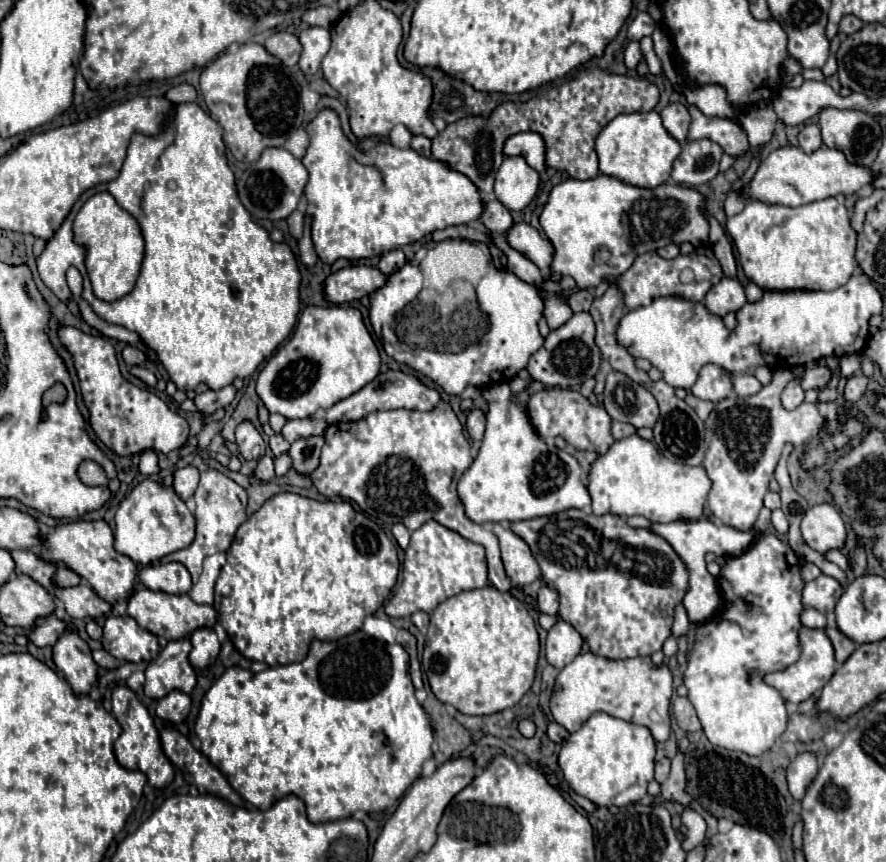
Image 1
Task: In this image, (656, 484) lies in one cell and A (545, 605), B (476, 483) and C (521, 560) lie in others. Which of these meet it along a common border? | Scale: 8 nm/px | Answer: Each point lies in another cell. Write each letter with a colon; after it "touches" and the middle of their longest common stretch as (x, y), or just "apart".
A: apart
B: touches (588, 492)
C: apart

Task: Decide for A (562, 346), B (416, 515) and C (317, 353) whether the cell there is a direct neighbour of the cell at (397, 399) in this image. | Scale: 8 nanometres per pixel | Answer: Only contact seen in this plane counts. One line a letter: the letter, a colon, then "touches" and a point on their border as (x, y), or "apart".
A: apart
B: touches (384, 410)
C: touches (352, 393)

